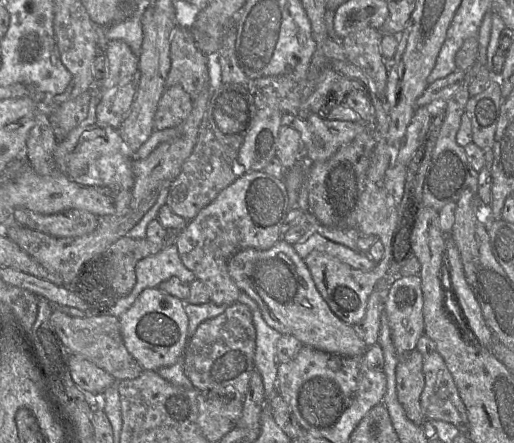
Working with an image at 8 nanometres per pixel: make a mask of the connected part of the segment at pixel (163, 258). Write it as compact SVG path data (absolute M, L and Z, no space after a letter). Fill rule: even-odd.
M175 244L139 260L135 265L135 273L136 283L132 291L116 302L109 310L109 315L119 318L144 289L157 287L171 277L177 277L189 284L196 279L194 273L182 263Z

